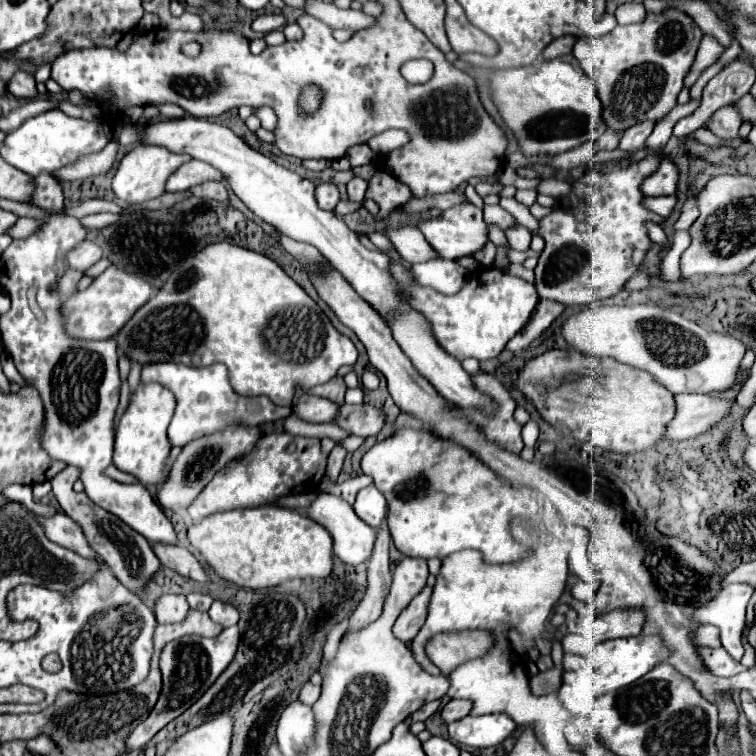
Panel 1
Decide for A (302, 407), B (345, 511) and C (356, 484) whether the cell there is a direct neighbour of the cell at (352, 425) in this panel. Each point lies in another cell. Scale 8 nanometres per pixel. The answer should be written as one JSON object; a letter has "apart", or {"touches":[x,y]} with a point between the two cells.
{"A":{"touches":[338,414]},"B":"apart","C":"apart"}

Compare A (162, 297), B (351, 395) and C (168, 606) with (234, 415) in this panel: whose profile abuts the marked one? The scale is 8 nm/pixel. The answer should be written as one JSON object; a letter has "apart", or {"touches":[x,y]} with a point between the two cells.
{"A":{"touches":[228,376]},"B":"apart","C":"apart"}

